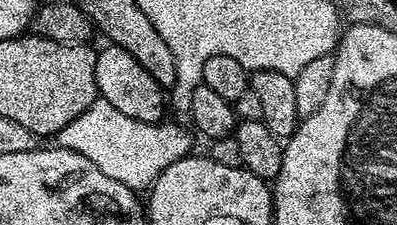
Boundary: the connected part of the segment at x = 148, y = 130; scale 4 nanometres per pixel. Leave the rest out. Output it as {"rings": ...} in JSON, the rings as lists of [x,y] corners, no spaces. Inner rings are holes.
{"rings":[[[98,97],[91,108],[87,108],[87,112],[71,120],[67,128],[57,133],[55,142],[65,150],[74,150],[87,156],[87,160],[91,160],[91,164],[95,164],[103,176],[111,176],[111,180],[119,180],[119,184],[127,184],[127,188],[141,192],[152,186],[161,173],[175,164],[175,160],[190,157],[192,150],[189,149],[193,146],[194,135],[169,121],[131,120],[131,116],[123,116],[119,108],[107,104],[105,98]]]}

